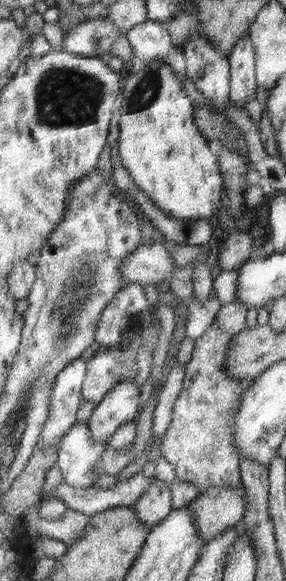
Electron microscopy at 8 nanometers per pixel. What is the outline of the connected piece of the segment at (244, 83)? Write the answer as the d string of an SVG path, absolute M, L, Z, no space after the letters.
M251 38L239 40L228 57L231 75L230 100L237 108L245 109L249 100L256 96L255 90L258 86L255 45Z

